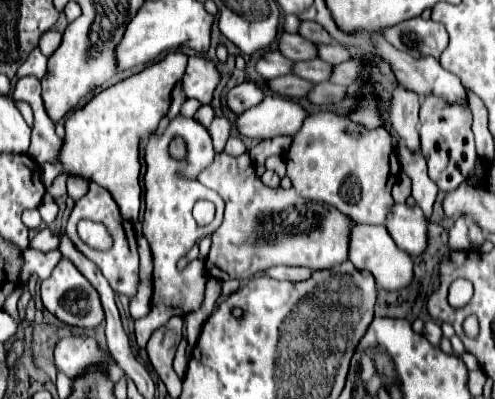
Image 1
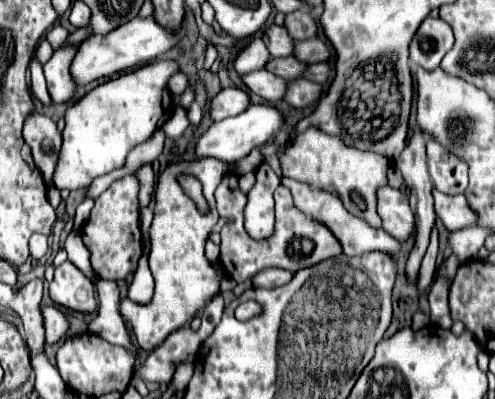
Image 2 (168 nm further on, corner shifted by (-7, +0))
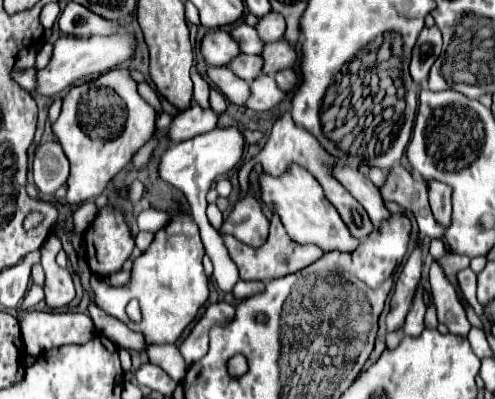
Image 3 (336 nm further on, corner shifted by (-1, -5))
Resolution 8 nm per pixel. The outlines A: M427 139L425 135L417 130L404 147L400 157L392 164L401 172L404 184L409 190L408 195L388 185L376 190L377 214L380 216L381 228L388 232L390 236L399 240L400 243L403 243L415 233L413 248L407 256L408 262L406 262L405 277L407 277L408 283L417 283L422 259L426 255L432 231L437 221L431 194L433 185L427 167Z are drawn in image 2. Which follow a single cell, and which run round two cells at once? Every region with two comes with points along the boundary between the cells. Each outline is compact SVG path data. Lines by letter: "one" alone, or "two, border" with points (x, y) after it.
A: two, border (408, 195), (412, 214), (415, 232)

